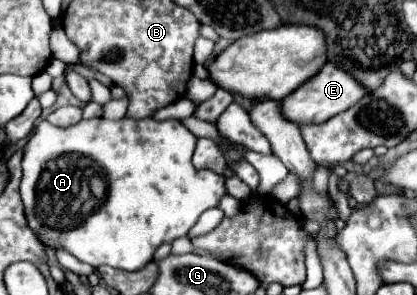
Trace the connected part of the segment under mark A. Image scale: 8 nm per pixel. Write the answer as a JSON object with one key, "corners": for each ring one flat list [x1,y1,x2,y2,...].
{"corners":[[83,119,73,127,57,127,51,125,49,121,41,121,33,135,29,137,27,145,23,147,23,179,21,179,21,201,25,205,25,217,27,223,31,227,31,231,39,237,39,241,43,241,43,245,53,247,53,249,63,249,67,253,71,253,73,257,77,257,83,263,93,265,95,269,101,265,109,265,115,269,123,269,123,271,137,271,141,267,145,267,151,259,153,253,157,251,159,245,163,243,171,243,177,237,185,237,189,233,189,229,197,223,199,215,211,207,217,207,219,199,225,195,225,177,211,173,211,171,197,171,191,163,193,151,195,151,195,141,197,137,185,129,177,119,167,119,167,121,155,121,155,119,119,119,119,121,109,121,109,119]]}

